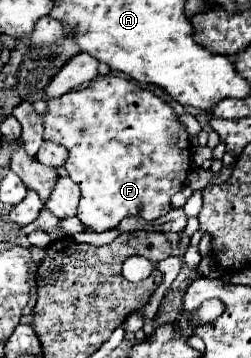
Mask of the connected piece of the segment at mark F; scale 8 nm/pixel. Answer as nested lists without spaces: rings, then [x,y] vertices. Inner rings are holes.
[[[105,76],[91,82],[89,88],[67,92],[49,100],[49,112],[43,114],[43,140],[57,142],[69,150],[65,170],[81,188],[81,202],[77,218],[93,232],[107,232],[119,226],[127,216],[141,216],[143,220],[157,220],[169,212],[169,200],[185,186],[187,170],[191,166],[191,146],[187,130],[177,122],[175,112],[167,102],[149,90],[139,88],[133,80],[123,76]]]

